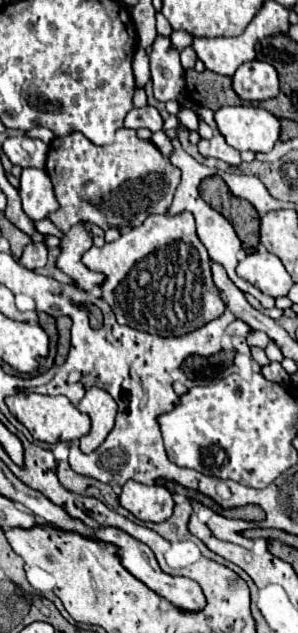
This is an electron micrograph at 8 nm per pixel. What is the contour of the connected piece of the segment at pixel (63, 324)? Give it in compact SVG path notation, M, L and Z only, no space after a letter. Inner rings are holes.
M59 317L57 319L57 331L59 331L59 343L61 343L59 349L63 349L63 345L69 341L69 329L71 329L71 319Z

